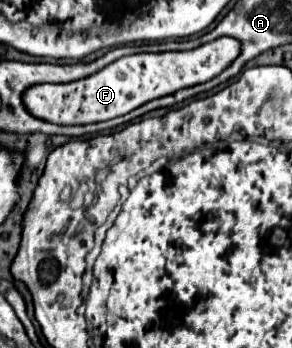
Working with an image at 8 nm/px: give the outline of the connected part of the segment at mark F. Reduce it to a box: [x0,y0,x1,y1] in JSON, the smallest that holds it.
[23,36,241,126]

